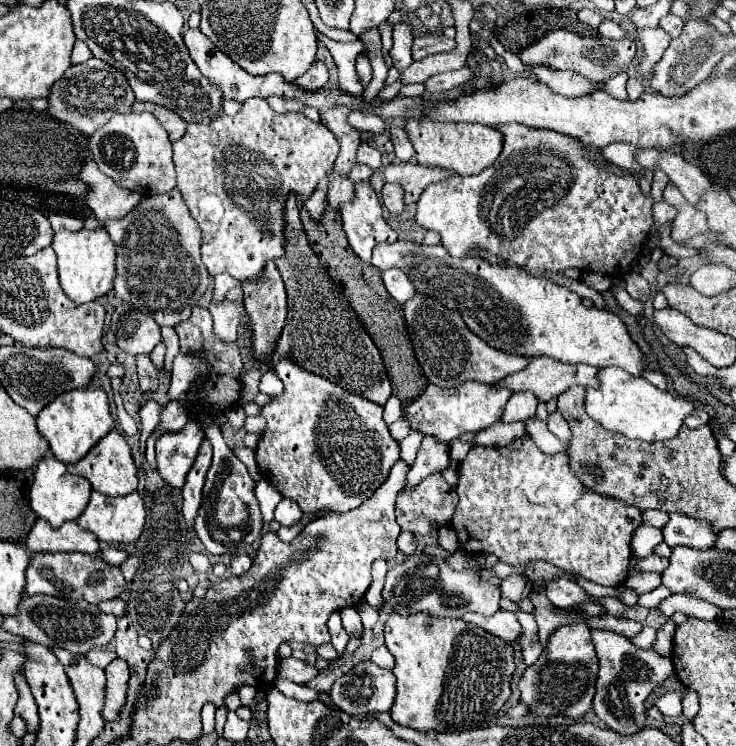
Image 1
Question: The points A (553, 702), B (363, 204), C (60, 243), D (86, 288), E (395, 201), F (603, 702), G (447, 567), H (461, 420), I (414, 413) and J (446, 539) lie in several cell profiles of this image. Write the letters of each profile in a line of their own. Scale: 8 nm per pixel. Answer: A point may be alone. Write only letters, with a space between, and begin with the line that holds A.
A
B
C D
E
F
G
H I
J

